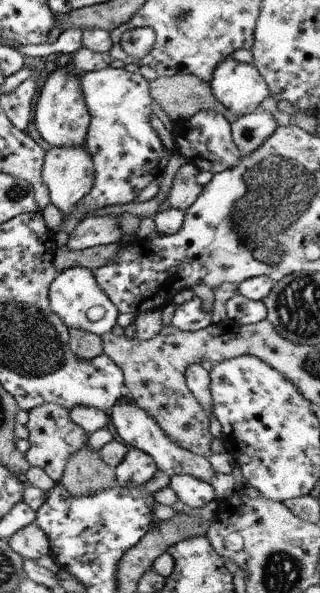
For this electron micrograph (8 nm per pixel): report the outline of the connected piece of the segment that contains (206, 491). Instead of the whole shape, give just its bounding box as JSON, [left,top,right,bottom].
[169,475,214,509]

